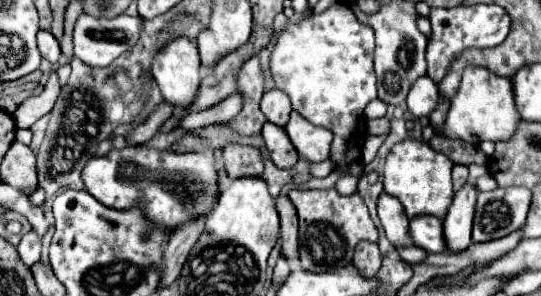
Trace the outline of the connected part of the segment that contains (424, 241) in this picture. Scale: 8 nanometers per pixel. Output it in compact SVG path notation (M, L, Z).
M418 215L410 219L410 237L412 243L428 253L442 253L446 251L446 241L442 235L440 219L432 215Z

